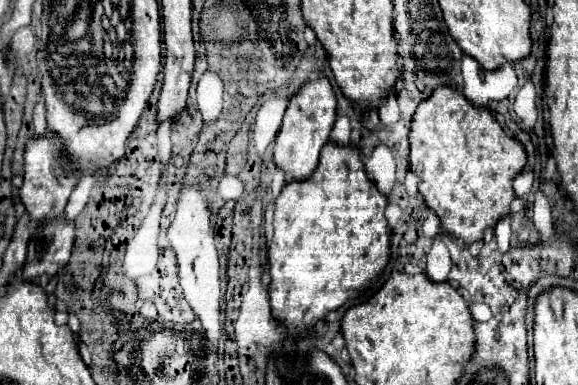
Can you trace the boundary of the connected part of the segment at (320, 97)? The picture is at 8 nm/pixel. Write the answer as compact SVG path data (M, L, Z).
M322 74L318 76L318 80L304 84L300 92L290 98L284 112L282 128L274 144L274 164L278 170L284 172L286 182L306 180L316 170L320 150L330 138L334 120L336 120L336 96L332 92L330 82Z

